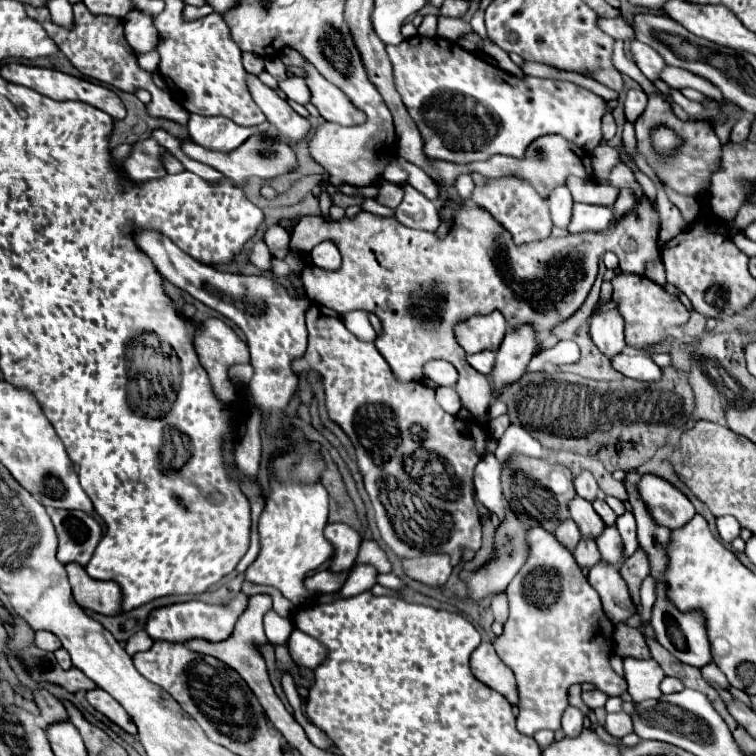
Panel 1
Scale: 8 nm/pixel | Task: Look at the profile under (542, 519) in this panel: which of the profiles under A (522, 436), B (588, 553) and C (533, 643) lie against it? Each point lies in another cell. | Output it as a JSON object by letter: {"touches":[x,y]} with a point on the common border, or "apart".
{"A":{"touches":[523,454]},"B":"apart","C":{"touches":[542,528]}}

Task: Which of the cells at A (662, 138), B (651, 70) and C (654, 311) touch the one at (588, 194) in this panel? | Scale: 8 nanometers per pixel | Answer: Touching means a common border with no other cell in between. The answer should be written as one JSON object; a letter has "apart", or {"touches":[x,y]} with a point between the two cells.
{"A":"apart","B":"apart","C":"apart"}

